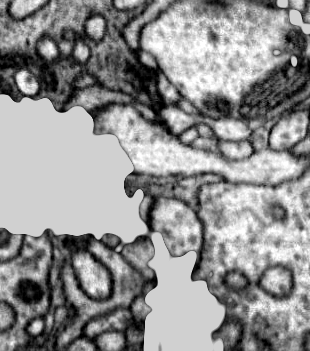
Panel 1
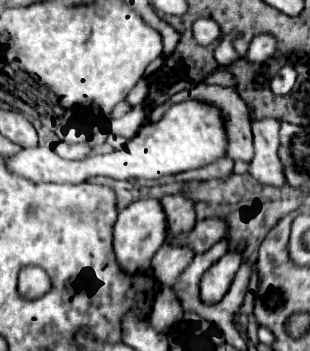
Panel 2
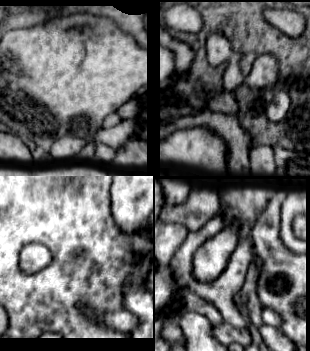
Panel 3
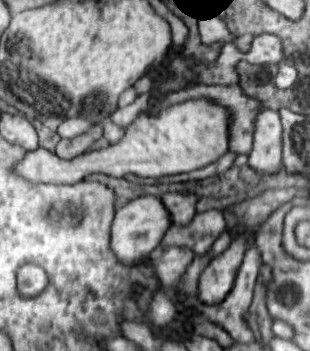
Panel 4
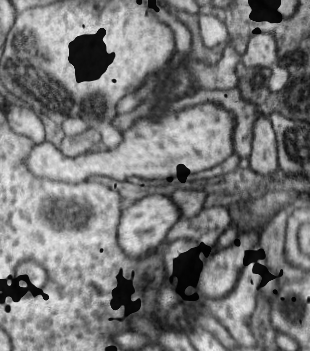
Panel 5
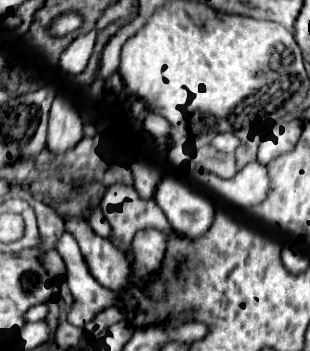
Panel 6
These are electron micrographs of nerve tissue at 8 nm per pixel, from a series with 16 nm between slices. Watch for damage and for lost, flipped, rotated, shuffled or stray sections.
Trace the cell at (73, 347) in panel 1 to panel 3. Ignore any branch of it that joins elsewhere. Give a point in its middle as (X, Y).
(224, 334)

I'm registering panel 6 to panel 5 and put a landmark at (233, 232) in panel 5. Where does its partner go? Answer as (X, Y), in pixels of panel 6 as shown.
(95, 221)

